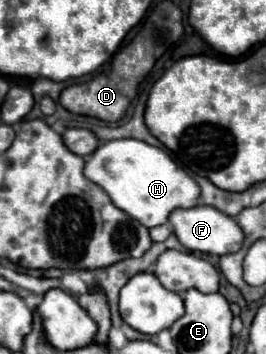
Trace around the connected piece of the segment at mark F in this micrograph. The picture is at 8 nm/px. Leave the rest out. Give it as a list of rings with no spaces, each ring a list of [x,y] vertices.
[[[193,206],[193,208],[179,208],[171,212],[169,218],[175,236],[179,238],[179,242],[191,250],[191,252],[205,252],[205,254],[231,254],[237,252],[243,244],[243,232],[239,230],[237,222],[233,218],[227,218],[227,214],[219,214],[219,210],[215,210],[213,206]]]

